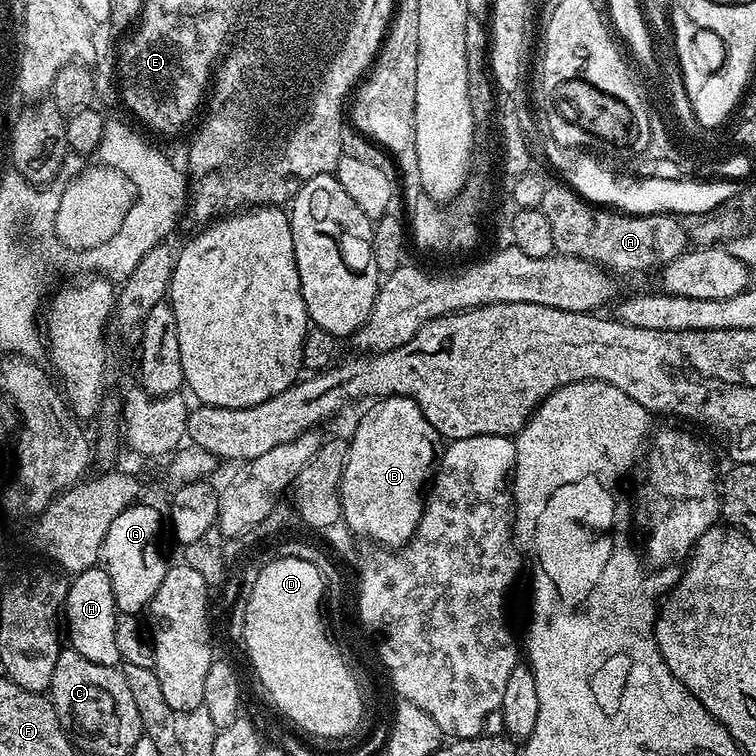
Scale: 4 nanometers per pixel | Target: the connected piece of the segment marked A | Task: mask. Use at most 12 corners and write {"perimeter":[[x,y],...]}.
{"perimeter":[[564,182],[539,209],[559,255],[613,274],[659,270],[690,244],[675,215],[588,203]]}

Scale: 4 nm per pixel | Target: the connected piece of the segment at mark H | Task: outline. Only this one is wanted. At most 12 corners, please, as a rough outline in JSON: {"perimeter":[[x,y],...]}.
{"perimeter":[[104,567],[71,577],[62,620],[86,662],[121,663]]}

